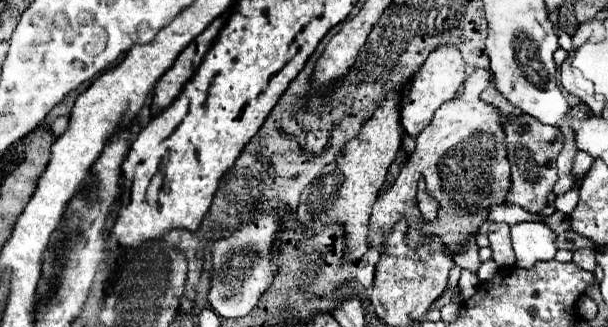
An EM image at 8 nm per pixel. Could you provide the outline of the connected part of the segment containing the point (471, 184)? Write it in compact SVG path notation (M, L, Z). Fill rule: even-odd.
M477 69L463 87L463 93L445 103L435 111L431 123L417 135L417 147L401 167L399 177L387 191L379 195L373 205L369 245L375 245L375 235L381 235L381 241L389 235L395 221L407 217L411 229L407 241L411 247L429 243L435 235L441 237L445 247L451 253L457 253L465 247L469 233L477 233L479 227L487 221L489 207L503 203L511 187L511 165L507 161L505 133L501 125L501 113L479 99L481 81L485 81L485 71ZM425 177L427 191L439 201L439 217L433 223L425 223L415 201L417 181Z

